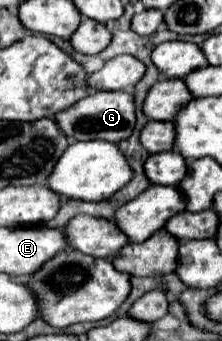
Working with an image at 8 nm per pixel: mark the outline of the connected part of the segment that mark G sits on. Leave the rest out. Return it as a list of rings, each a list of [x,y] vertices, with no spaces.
[[[119,90],[119,92],[95,92],[83,100],[79,100],[75,106],[59,112],[57,124],[61,130],[67,134],[69,142],[79,142],[79,140],[109,140],[109,142],[119,142],[127,140],[127,136],[133,134],[135,128],[135,98],[131,92]]]

